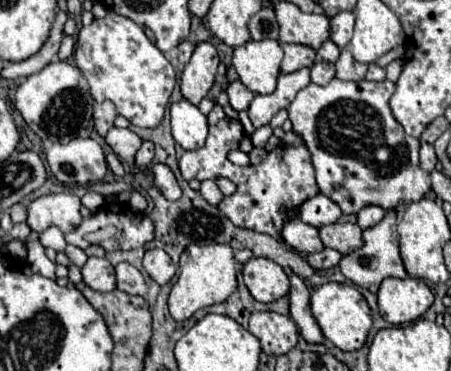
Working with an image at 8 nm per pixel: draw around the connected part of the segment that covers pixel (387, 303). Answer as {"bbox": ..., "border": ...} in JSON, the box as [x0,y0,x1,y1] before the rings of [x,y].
{"bbox":[377,277,433,325],"border":[[[389,277],[377,293],[379,313],[391,325],[403,325],[419,319],[433,303],[433,293],[425,279]]]}

